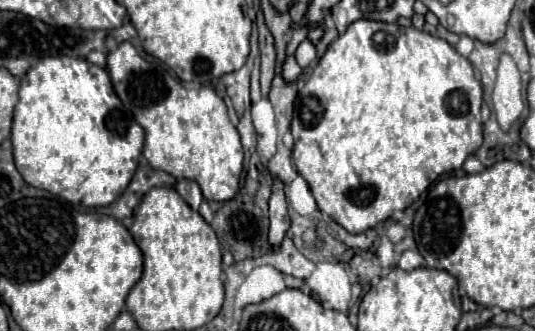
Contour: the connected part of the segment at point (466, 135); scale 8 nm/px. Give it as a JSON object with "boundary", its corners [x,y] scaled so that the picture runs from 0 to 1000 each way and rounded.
{"boundary":[[[667,60],[660,66],[645,103],[637,103],[630,121],[622,121],[611,145],[611,157],[600,169],[596,193],[581,218],[570,260],[559,272],[551,320],[548,320],[548,356],[544,356],[544,405],[551,417],[548,441],[548,495],[555,520],[574,544],[593,622],[604,647],[619,653],[630,677],[637,677],[649,701],[671,707],[690,689],[701,689],[708,671],[720,671],[735,634],[757,634],[764,616],[772,616],[787,580],[794,580],[813,544],[821,544],[828,526],[839,526],[869,489],[873,471],[888,465],[888,453],[903,429],[903,375],[899,375],[899,284],[903,266],[888,242],[888,218],[880,187],[862,169],[839,127],[806,109],[802,97],[757,85],[746,73],[727,66],[705,66],[705,60]]]}

